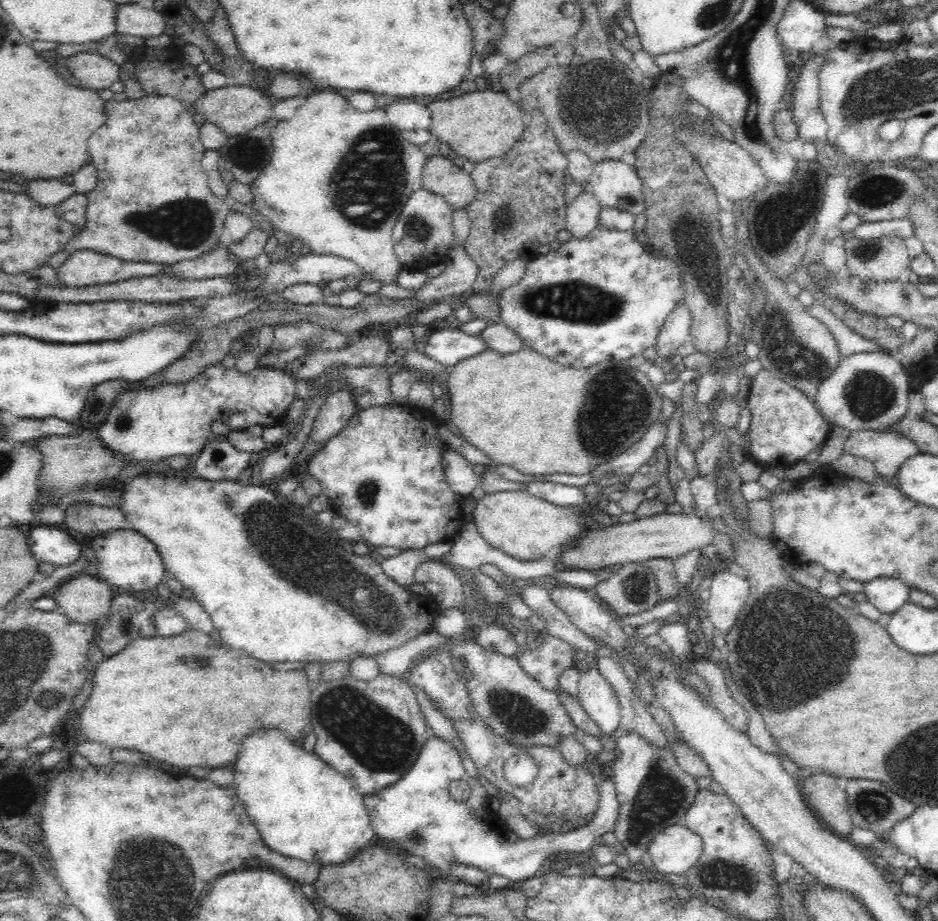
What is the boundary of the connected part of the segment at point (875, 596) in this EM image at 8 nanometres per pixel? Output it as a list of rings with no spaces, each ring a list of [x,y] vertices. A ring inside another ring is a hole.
[[[878,577],[874,580],[869,580],[863,583],[864,593],[867,596],[867,600],[870,606],[875,606],[881,613],[891,614],[895,610],[898,610],[901,606],[909,602],[909,592],[911,587],[904,584],[904,581],[899,578],[892,577]]]

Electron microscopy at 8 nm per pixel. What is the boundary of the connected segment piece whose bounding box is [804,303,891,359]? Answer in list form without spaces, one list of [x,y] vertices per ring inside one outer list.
[[[814,304],[812,306],[806,306],[806,312],[817,318],[820,322],[823,322],[828,330],[835,338],[836,346],[838,347],[839,358],[850,356],[857,352],[880,352],[891,353],[889,350],[885,350],[881,346],[878,346],[876,342],[862,338],[857,332],[854,332],[849,326],[844,324],[843,320],[837,317],[835,312],[830,312],[822,304]]]

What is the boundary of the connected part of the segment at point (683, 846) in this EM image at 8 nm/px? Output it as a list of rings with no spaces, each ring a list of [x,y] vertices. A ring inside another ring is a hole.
[[[677,822],[665,826],[651,838],[647,853],[654,871],[683,880],[690,868],[697,864],[702,850],[702,839]]]

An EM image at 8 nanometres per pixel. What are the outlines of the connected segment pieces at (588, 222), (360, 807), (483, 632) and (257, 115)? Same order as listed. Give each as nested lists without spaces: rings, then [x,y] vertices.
[[[585,190],[567,206],[566,231],[572,239],[586,238],[599,223],[601,206],[598,199]]]
[[[278,729],[252,732],[234,762],[232,787],[270,849],[321,866],[345,863],[374,838],[364,797],[344,775],[300,746]]]
[[[495,622],[482,626],[480,631],[475,631],[473,635],[476,643],[488,652],[500,653],[506,657],[514,657],[518,652],[513,634]]]
[[[226,84],[201,94],[195,100],[193,111],[202,114],[206,122],[220,127],[224,134],[234,138],[272,118],[272,103],[268,97],[250,86]]]

